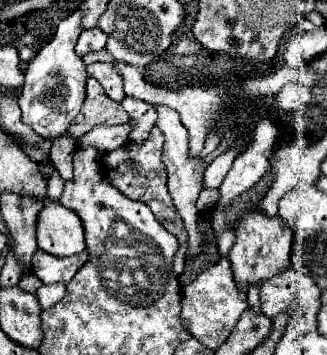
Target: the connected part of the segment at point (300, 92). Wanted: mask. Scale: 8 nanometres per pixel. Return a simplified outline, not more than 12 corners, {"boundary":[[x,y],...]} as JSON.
{"boundary":[[293,81],[275,93],[275,106],[304,114],[311,89]]}

